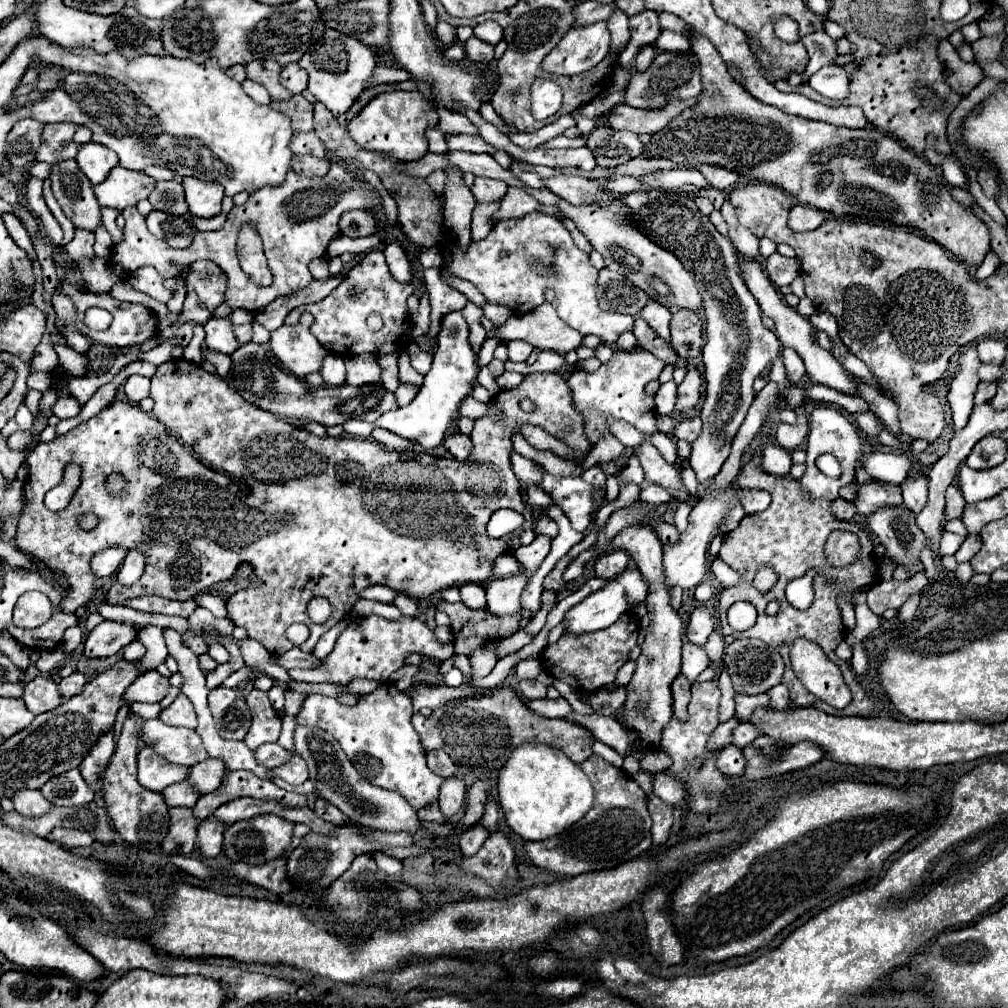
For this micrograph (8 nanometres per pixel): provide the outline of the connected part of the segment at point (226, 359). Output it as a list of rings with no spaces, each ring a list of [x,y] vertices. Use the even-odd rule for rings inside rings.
[[[208,350],[208,352],[206,352],[206,360],[210,360],[210,362],[216,366],[218,374],[220,374],[222,378],[226,378],[226,376],[228,376],[230,366],[232,366],[230,356],[226,356],[226,354],[212,354],[212,350]]]

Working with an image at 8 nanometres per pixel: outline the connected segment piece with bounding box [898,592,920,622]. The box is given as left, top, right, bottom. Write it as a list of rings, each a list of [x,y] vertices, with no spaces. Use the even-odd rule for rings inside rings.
[[[920,592],[912,594],[912,596],[900,606],[898,616],[900,616],[902,622],[910,622],[910,620],[912,620],[912,616],[914,616],[914,612],[916,612],[916,608],[918,608],[918,600],[920,600]]]

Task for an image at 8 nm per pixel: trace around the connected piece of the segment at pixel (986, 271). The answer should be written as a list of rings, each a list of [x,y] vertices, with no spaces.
[[[990,252],[990,254],[986,254],[986,258],[984,258],[984,262],[978,266],[978,270],[976,270],[976,278],[978,280],[984,280],[984,278],[988,278],[996,268],[1000,266],[1000,260],[998,260],[998,256],[994,254],[994,252]]]

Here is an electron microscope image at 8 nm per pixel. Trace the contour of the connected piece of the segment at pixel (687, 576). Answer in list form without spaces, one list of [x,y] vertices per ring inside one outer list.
[[[730,484],[724,492],[720,494],[712,494],[704,500],[700,500],[690,516],[688,516],[688,528],[680,534],[678,542],[676,544],[666,544],[662,550],[664,550],[664,560],[662,560],[662,566],[664,566],[664,572],[666,572],[666,586],[672,588],[672,586],[680,586],[680,588],[694,588],[702,582],[704,574],[706,574],[706,550],[710,546],[710,540],[718,534],[718,528],[722,524],[722,520],[726,518],[728,510],[738,502],[738,496],[736,496],[736,486]]]

